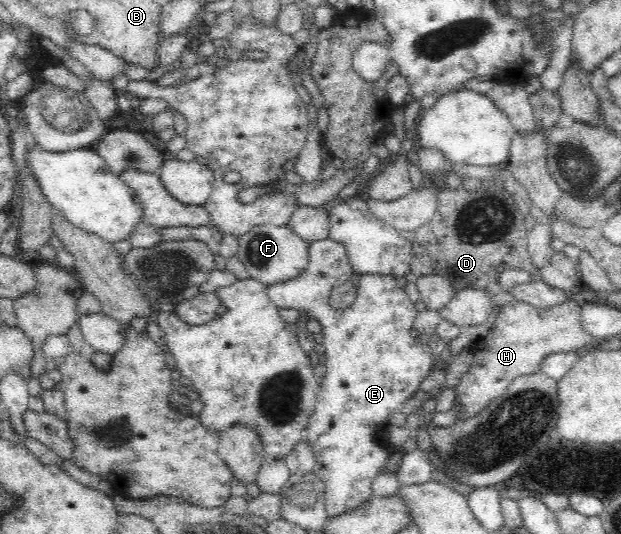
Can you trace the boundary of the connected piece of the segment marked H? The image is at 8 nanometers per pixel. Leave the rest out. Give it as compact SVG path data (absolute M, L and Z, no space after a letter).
M570 299L546 309L536 309L518 300L500 306L500 311L494 315L492 329L482 343L482 351L474 351L468 371L458 379L458 385L453 387L456 392L453 408L459 411L459 419L472 417L482 411L492 399L504 393L512 379L518 375L538 372L547 355L598 346L601 340L595 341L582 328L580 315L581 306Z

